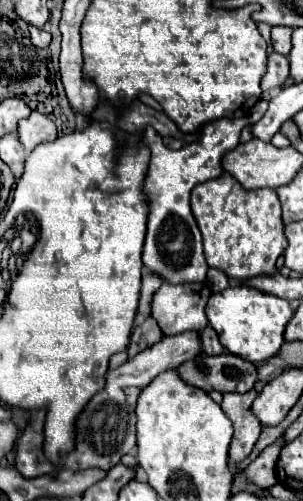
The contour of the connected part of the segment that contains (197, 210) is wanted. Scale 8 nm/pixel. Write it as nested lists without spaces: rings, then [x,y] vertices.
[[[232,175],[200,183],[192,189],[192,213],[202,233],[208,267],[228,275],[230,281],[248,281],[260,273],[276,273],[276,259],[286,249],[280,201],[272,189],[246,191]]]

